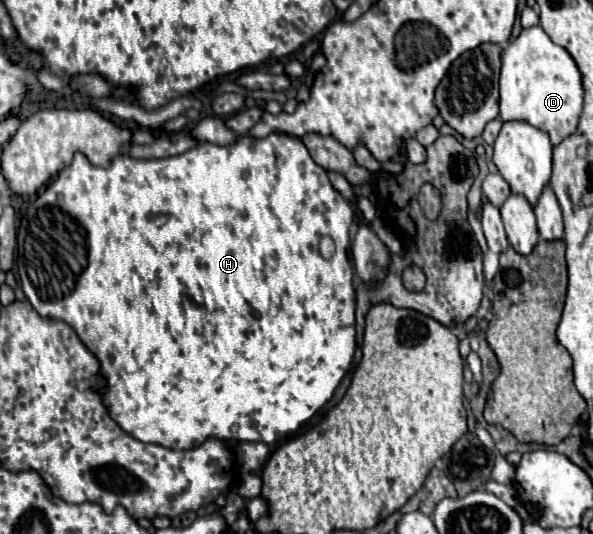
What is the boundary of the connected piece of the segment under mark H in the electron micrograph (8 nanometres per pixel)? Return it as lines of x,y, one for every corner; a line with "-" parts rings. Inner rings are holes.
270,133
264,139
242,137
238,143
226,145
226,147
214,145
214,143
198,143
190,151
186,151
182,155
176,155
176,157
166,157
166,159
134,159
130,155
116,155
112,159
110,167
106,167
106,169
92,167
82,153
76,153
74,159
72,159
72,165
66,167
64,171
60,171
58,179
48,185
48,189
28,207
26,215
22,217
22,225
18,229
18,257
16,257
16,265
18,265
18,273
20,273
20,285
22,285
28,301
32,303
32,307
40,315
44,315
44,317
66,321
72,329
76,329
80,341
88,347
88,351
92,351
92,355
96,355
96,359
100,363
100,375
106,381
106,385
102,389
98,389
98,393
100,393
102,403
106,405
110,417
128,435
144,441
144,443
156,443
156,445
164,445
164,447
172,447
172,449
192,449
196,445
202,445
210,437
220,439
220,441
234,439
234,441
274,445
282,437
298,431
306,421
310,421
332,399
336,387
340,385
342,377
346,375
346,371
350,369
350,363
354,359
354,351
356,351
356,327
354,327
354,299
356,291
354,285
352,285
354,269
352,269
352,263
350,263
350,257
348,257
348,251
350,251
350,225
352,225
352,221
354,221
352,205
338,191
334,191
334,187
330,185
326,169
322,169
320,165
316,165
312,161
308,149
304,147
304,143
298,137
292,137
292,135
286,135
286,133
-
326,235
336,243
336,251
334,251
334,255
330,259
324,259
320,255
320,249
318,249
320,239
326,237

